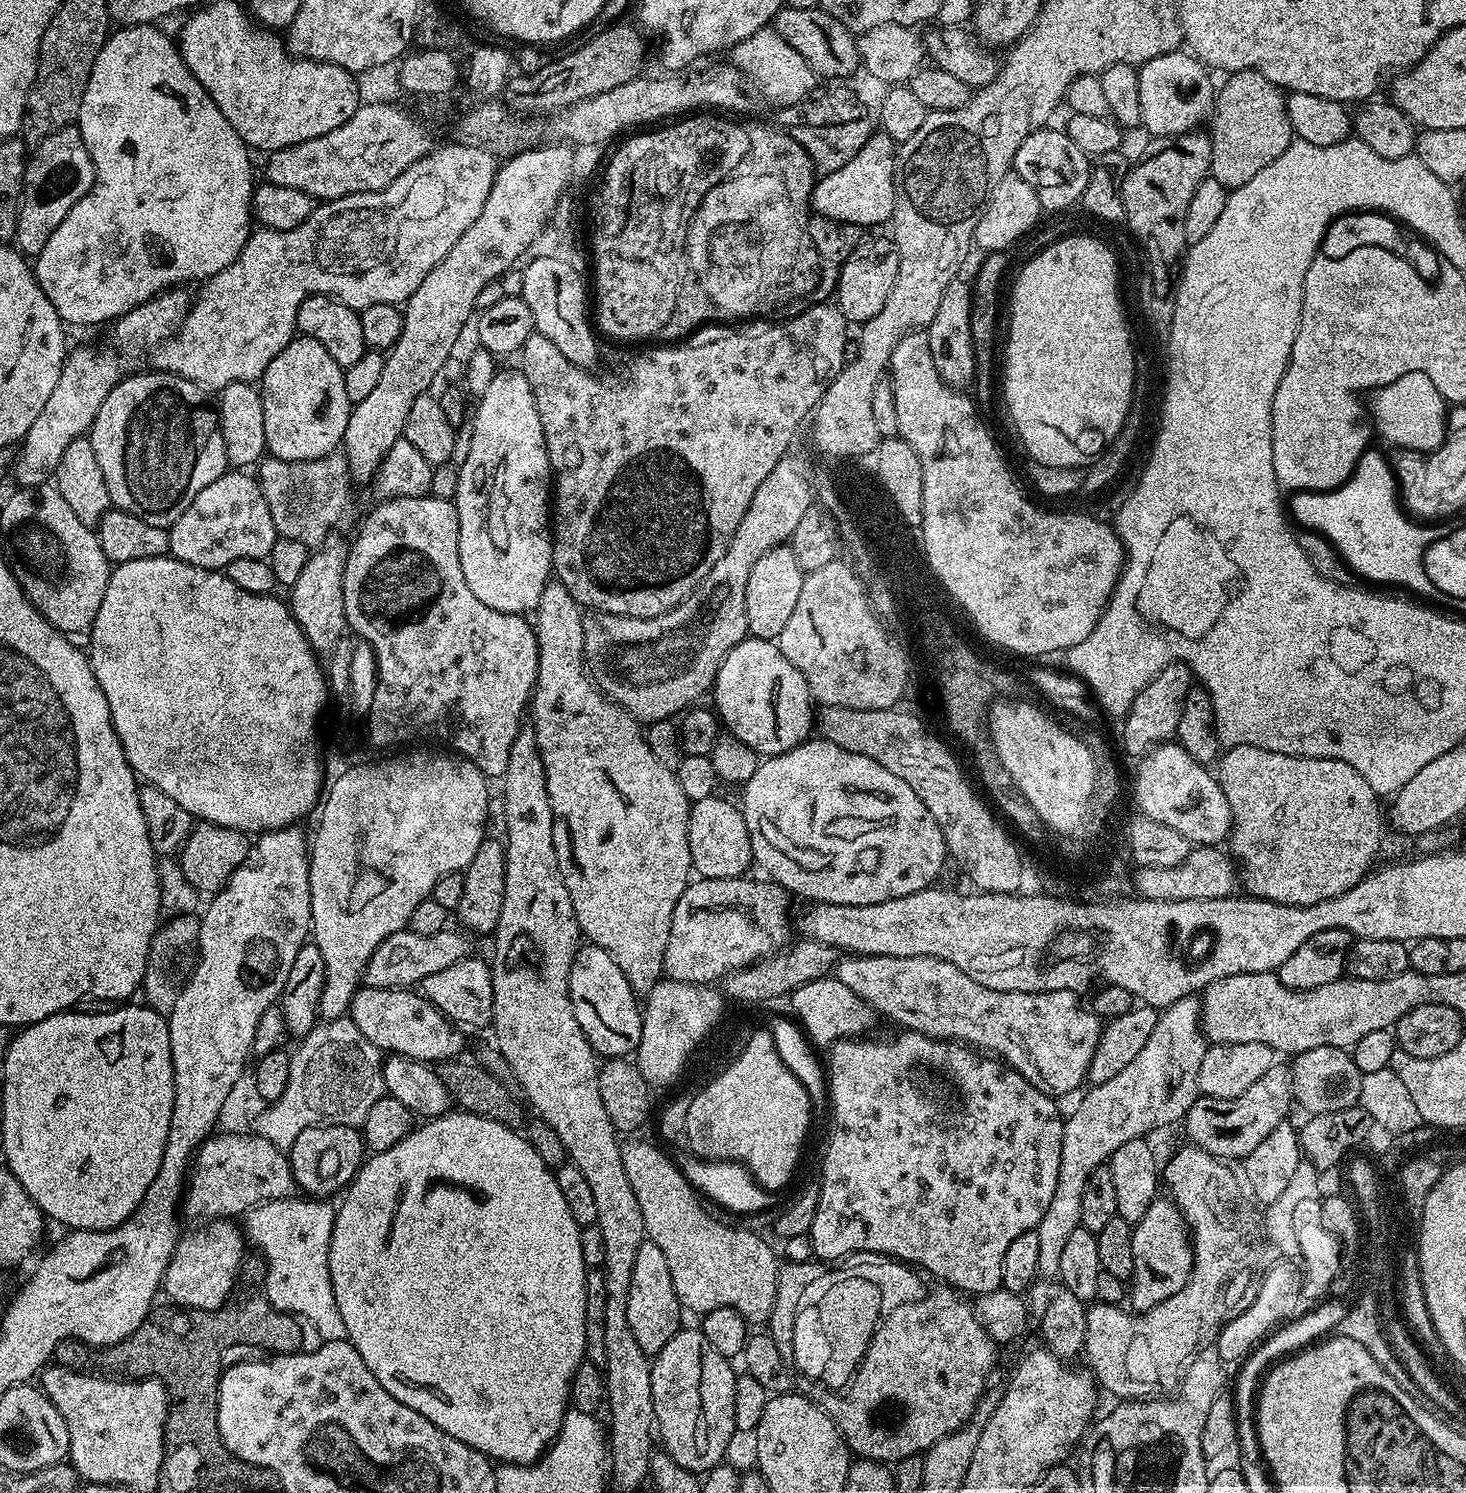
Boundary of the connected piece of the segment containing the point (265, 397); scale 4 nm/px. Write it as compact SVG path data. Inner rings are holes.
M297 335L266 366L258 387L269 457L286 462L317 460L333 455L343 445L346 422L350 422L354 405L346 394L344 369L330 358L322 342Z

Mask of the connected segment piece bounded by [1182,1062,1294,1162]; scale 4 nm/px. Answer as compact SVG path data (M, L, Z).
M1274 1062L1250 1090L1243 1092L1238 1098L1210 1098L1199 1095L1190 1106L1182 1121L1184 1132L1189 1136L1195 1147L1206 1150L1217 1160L1225 1162L1243 1161L1250 1150L1257 1148L1282 1121L1289 1119L1288 1107L1293 1107L1292 1099L1292 1077L1289 1069Z

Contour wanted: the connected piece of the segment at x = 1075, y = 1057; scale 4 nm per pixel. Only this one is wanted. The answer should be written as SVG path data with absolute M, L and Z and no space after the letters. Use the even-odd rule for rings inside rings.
M848 954L837 963L834 969L834 979L842 982L842 986L847 986L849 990L854 990L854 994L858 994L858 998L862 998L881 1017L889 1016L894 1023L900 1024L896 1026L901 1029L910 1032L920 1032L923 1036L932 1037L933 1040L956 1041L967 1044L977 1050L983 1050L985 1053L991 1054L995 1059L1007 1064L1009 1068L1013 1068L1018 1074L1022 1074L1022 1078L1026 1078L1026 1082L1030 1082L1030 1086L1042 1090L1053 1098L1061 1098L1060 1096L1074 1091L1080 1083L1083 1085L1087 1081L1090 1058L1094 1058L1094 1050L1100 1041L1102 1031L1100 1017L1093 1014L1091 1007L1084 1005L1083 1008L1080 1005L1081 997L1068 988L1066 990L1054 990L1053 992L1003 992L1002 990L990 990L986 986L982 986L982 982L974 982L974 978L970 978L970 974L962 974L962 970L958 970L958 966L954 966L937 956L862 956L859 954Z

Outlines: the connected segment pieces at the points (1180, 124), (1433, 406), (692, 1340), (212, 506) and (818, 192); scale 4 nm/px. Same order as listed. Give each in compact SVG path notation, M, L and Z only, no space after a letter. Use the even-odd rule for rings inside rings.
M1184 50L1162 54L1139 65L1142 94L1142 128L1152 136L1171 138L1199 129L1209 119L1214 103L1214 84L1209 69Z
M1422 371L1404 374L1395 383L1378 390L1369 397L1368 410L1377 433L1380 432L1388 441L1407 451L1427 454L1440 447L1448 434L1447 401L1435 389L1434 382Z
M681 1327L680 1331L674 1334L674 1338L670 1338L670 1342L666 1342L666 1346L662 1346L660 1352L655 1353L652 1360L652 1377L650 1378L650 1390L654 1394L654 1414L656 1415L655 1431L658 1433L658 1440L662 1443L663 1451L668 1453L670 1458L674 1458L674 1462L678 1462L678 1466L682 1466L686 1470L697 1474L707 1474L711 1468L716 1467L725 1459L724 1456L728 1452L728 1447L732 1444L732 1436L737 1435L736 1423L734 1422L734 1386L736 1385L737 1369L732 1369L733 1361L729 1357L718 1354L718 1350L714 1350L714 1346L710 1346L710 1342L706 1342L703 1331L699 1327L688 1328Z
M244 470L223 472L182 510L182 518L168 529L168 550L175 560L199 568L224 570L234 558L271 557L278 538L274 518L270 518L270 506L266 506L259 479L248 474Z
M883 130L873 131L862 150L858 150L842 170L823 173L811 185L811 211L838 222L858 224L864 230L868 230L871 224L887 225L894 214L896 201L897 151L897 141L891 140Z

